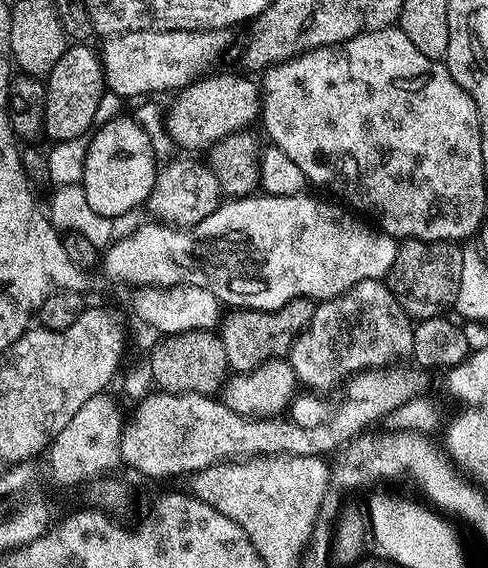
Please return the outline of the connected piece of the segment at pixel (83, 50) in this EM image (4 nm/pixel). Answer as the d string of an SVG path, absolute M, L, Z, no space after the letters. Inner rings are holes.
M75 42L67 47L65 54L57 58L57 66L45 77L47 97L43 110L42 135L48 136L48 141L58 142L87 136L96 123L95 115L99 112L99 103L105 97L103 83L103 67L95 52L83 42Z

